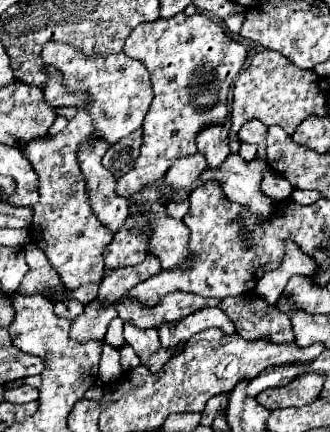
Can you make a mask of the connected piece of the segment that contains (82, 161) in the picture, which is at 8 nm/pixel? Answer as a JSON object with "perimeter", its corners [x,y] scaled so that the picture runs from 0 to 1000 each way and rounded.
{"perimeter":[[[282,317],[282,326],[258,326],[239,345],[239,382],[264,424],[264,456],[276,484],[294,507],[348,544],[355,530],[379,516],[391,465],[379,456],[355,456],[348,447],[348,410],[306,382],[312,354],[324,354],[336,336],[306,326],[306,317]]]}

